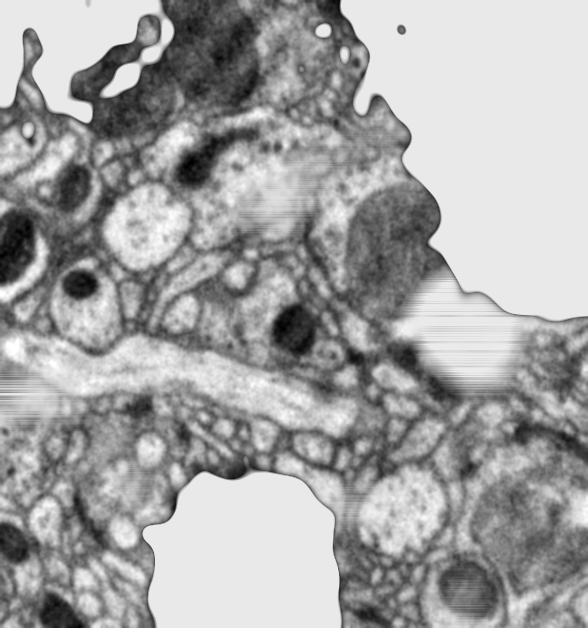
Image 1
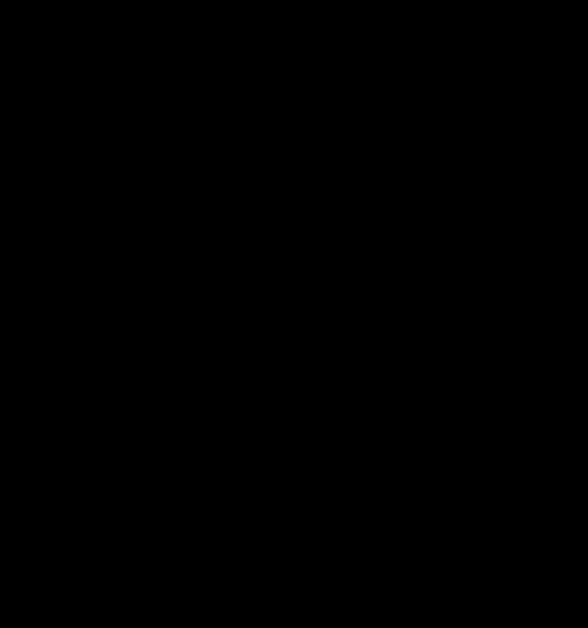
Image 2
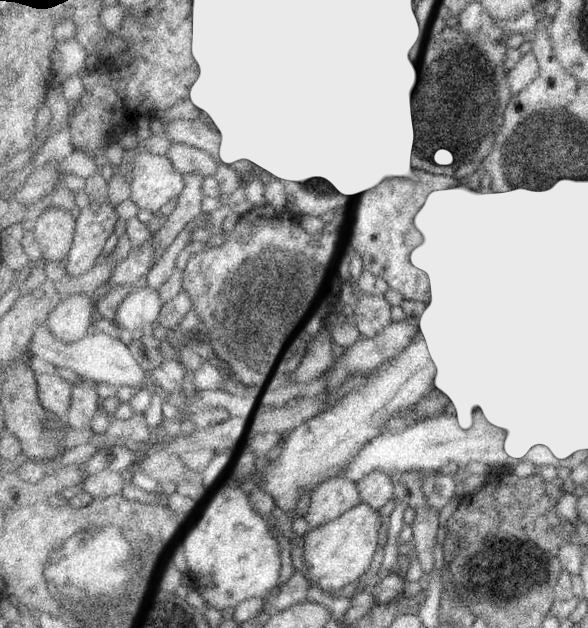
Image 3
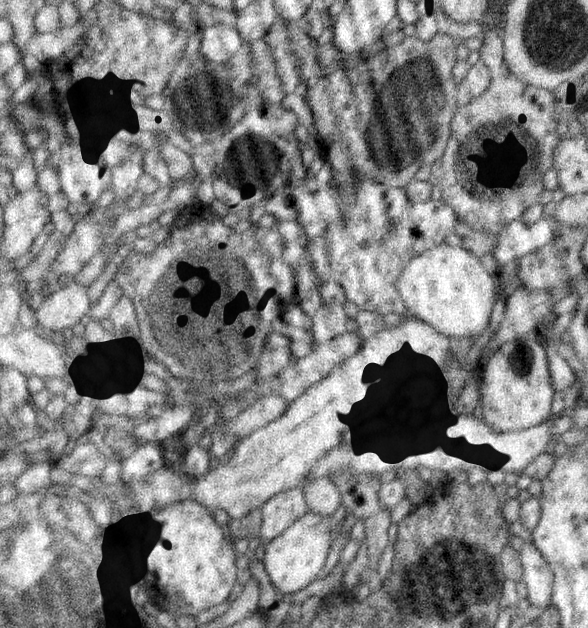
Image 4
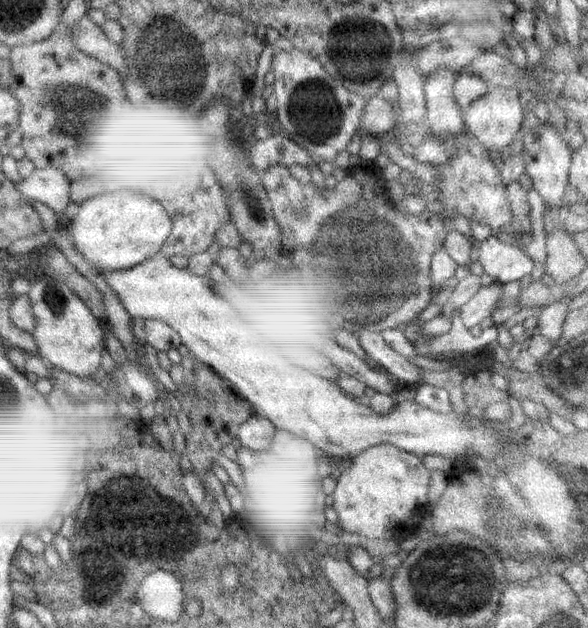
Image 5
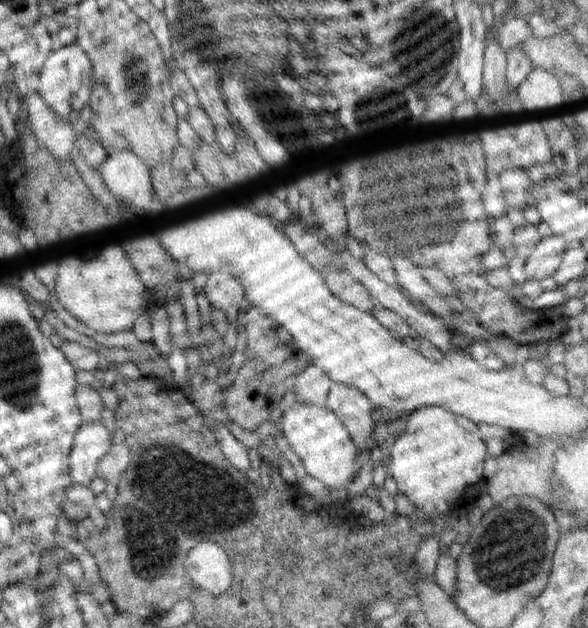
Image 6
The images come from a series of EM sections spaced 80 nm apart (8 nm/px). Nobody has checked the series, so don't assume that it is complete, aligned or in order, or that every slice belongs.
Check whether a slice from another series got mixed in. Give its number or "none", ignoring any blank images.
none

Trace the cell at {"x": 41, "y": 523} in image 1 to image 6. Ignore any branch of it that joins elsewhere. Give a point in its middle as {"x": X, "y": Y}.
{"x": 94, "y": 438}

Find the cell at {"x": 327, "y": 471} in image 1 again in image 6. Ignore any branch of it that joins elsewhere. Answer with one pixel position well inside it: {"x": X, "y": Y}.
{"x": 327, "y": 451}

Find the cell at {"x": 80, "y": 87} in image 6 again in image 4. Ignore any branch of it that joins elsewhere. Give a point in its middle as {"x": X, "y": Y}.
{"x": 582, "y": 168}

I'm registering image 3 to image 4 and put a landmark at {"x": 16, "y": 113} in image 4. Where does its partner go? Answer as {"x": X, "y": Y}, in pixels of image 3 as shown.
{"x": 82, "y": 117}

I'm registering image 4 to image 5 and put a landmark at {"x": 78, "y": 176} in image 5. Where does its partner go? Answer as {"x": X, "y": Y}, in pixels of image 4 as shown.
{"x": 480, "y": 227}

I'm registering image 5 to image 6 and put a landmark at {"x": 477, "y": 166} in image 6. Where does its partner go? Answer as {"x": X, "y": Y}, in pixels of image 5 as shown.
{"x": 427, "y": 236}

